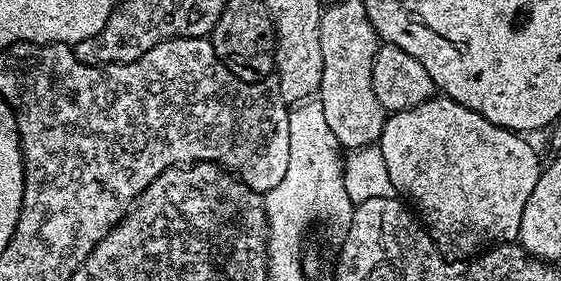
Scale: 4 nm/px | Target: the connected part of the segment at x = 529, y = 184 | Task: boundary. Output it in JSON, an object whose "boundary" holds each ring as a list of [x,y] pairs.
{"boundary":[[[435,94],[419,106],[411,106],[402,112],[392,113],[383,126],[379,147],[383,154],[383,162],[387,162],[387,174],[391,174],[391,186],[394,193],[406,201],[413,200],[412,207],[423,217],[424,227],[428,229],[429,237],[433,239],[433,243],[437,245],[441,255],[446,258],[472,258],[492,245],[508,244],[520,237],[523,206],[527,206],[527,198],[531,198],[531,190],[535,190],[535,182],[539,182],[543,167],[543,160],[537,157],[536,150],[524,138],[526,139],[524,135],[518,134],[514,129],[495,126],[492,120],[483,118],[483,114],[475,114],[475,110],[455,102],[452,96]]]}

